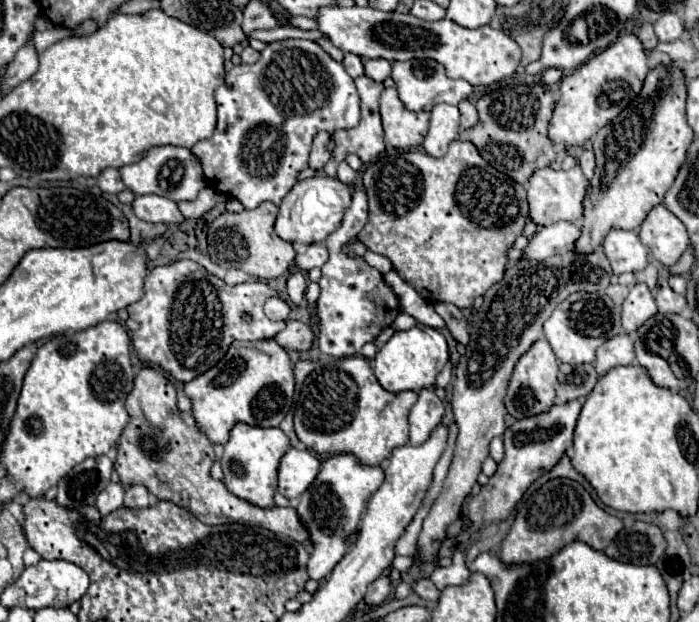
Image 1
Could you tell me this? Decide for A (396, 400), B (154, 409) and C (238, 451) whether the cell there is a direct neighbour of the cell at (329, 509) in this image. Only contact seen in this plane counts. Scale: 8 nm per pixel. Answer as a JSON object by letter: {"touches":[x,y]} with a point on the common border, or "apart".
{"A":{"touches":[356,456]},"B":{"touches":[305,525]},"C":"apart"}

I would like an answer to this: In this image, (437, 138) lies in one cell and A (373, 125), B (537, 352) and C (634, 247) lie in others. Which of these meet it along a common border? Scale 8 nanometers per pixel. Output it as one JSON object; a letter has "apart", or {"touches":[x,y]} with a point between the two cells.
{"A":"apart","B":"apart","C":"apart"}

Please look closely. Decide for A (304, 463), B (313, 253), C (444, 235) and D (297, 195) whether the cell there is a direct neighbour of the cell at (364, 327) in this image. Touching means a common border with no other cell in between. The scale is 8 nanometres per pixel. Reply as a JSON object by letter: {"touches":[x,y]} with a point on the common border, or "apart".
{"A":"apart","B":{"touches":[328,253]},"C":{"touches":[367,212]},"D":{"touches":[343,217]}}

